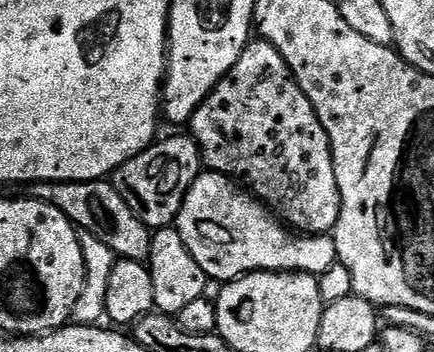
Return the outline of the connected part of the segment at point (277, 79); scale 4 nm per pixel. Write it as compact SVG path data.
M256 38L245 46L238 62L234 62L234 66L220 79L218 86L214 86L214 90L200 103L198 110L194 110L190 121L190 135L200 148L200 159L207 171L220 172L223 176L232 177L251 192L261 204L271 209L287 227L297 233L310 236L322 236L335 229L340 217L340 191L338 190L338 178L334 178L332 147L328 141L328 135L322 122L318 122L318 118L314 114L314 106L310 106L310 98L306 98L306 94L292 77L290 66L286 66L286 58L282 58L282 54L278 54L278 50L274 50L274 46L270 42Z

